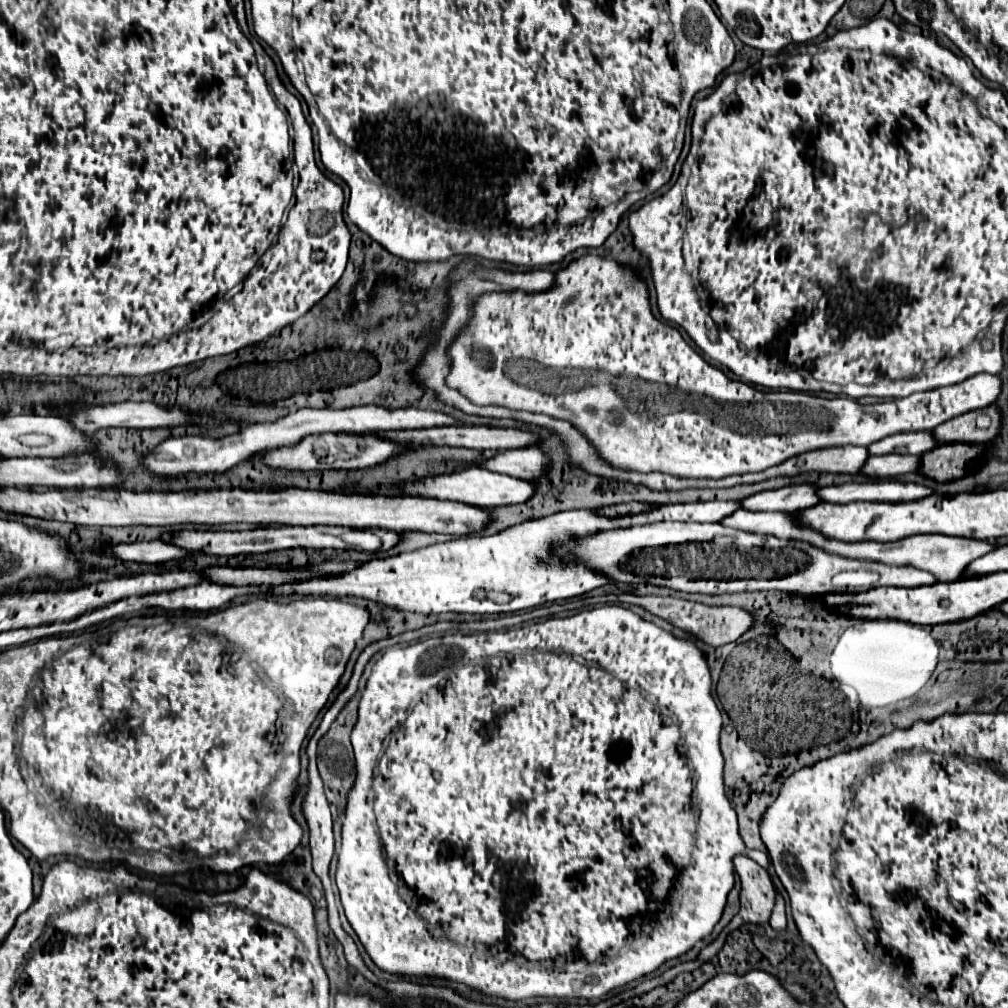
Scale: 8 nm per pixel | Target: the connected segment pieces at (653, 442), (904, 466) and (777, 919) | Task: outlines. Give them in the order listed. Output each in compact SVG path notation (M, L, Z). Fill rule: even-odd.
M586 256L572 262L566 270L556 272L556 284L548 292L526 294L516 290L474 298L472 320L454 346L450 346L450 354L454 362L448 374L448 386L460 390L474 404L500 404L512 410L542 412L568 420L612 466L638 472L664 472L680 478L726 478L732 474L760 472L808 450L846 444L870 446L892 434L934 430L950 418L994 404L1002 390L998 376L976 374L954 386L868 406L860 406L850 398L828 400L802 392L760 392L724 376L694 352L678 330L658 322L650 312L646 284L630 268L600 256ZM622 386L628 388L628 398L620 396L618 388Z
M886 454L886 456L870 456L862 472L874 478L892 478L900 474L918 472L918 468L920 468L920 456Z
M776 889L776 903L770 916L769 924L773 929L777 931L782 931L787 927L785 901L777 889Z

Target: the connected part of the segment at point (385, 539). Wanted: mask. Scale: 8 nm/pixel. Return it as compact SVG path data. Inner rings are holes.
M374 528L374 530L368 530L368 532L374 532L376 536L380 536L380 540L382 540L382 550L390 550L390 548L394 548L394 546L402 540L402 534L400 534L400 532L386 530L386 528Z

